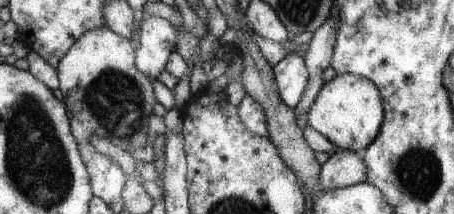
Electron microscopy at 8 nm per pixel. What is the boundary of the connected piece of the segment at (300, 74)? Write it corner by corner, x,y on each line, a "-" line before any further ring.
295,51
287,53
274,68
274,79
281,100
294,109
309,87
310,71
306,62

